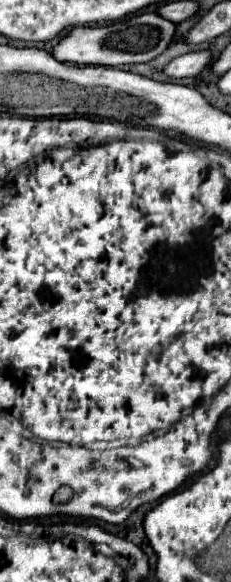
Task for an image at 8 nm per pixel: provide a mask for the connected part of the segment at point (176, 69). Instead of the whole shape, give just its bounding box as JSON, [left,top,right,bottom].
[164,50,212,78]

